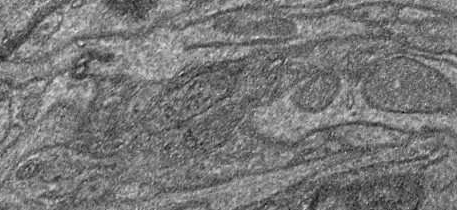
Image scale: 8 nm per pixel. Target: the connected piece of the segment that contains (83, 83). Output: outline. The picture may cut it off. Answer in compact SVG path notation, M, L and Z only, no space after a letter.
M72 69L56 73L49 78L45 90L39 95L36 114L27 120L28 127L37 125L56 105L64 105L86 116L99 93L99 82L93 76L77 76Z

